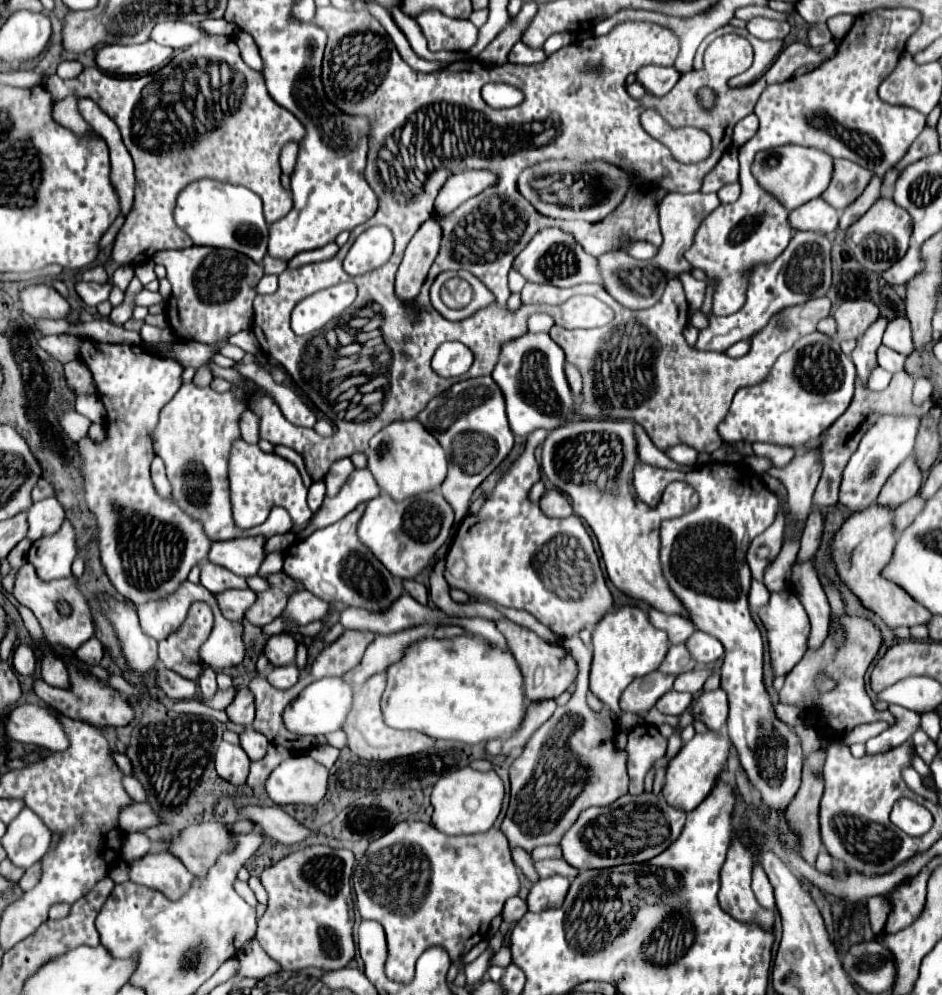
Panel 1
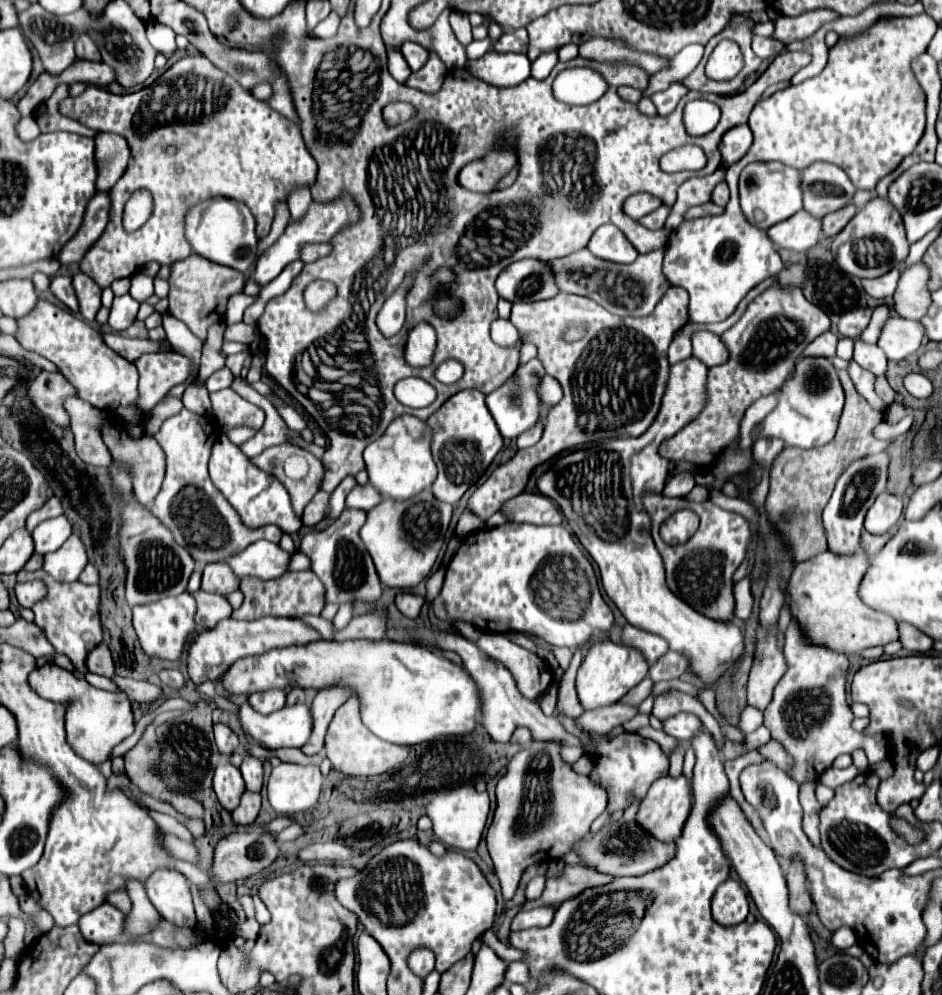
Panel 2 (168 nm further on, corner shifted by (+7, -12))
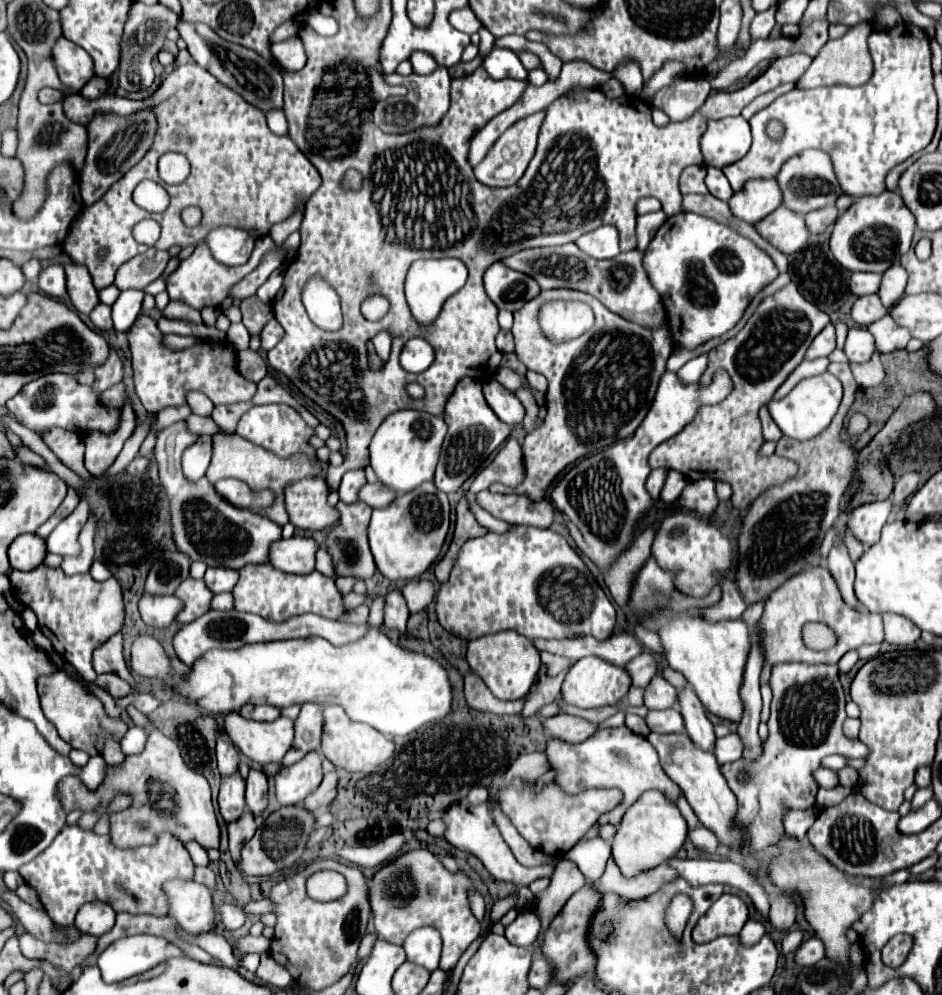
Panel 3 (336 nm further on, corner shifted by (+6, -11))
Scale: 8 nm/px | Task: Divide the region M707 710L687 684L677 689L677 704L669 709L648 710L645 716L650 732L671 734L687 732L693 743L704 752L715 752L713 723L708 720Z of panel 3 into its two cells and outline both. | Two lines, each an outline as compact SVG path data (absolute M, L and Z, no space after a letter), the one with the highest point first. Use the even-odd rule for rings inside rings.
M690 684L677 689L676 707L684 718L685 732L693 743L704 752L715 752L717 737L714 735L713 723L708 720L707 710Z
M676 706L663 710L648 710L645 720L650 732L660 734L685 732L684 718Z

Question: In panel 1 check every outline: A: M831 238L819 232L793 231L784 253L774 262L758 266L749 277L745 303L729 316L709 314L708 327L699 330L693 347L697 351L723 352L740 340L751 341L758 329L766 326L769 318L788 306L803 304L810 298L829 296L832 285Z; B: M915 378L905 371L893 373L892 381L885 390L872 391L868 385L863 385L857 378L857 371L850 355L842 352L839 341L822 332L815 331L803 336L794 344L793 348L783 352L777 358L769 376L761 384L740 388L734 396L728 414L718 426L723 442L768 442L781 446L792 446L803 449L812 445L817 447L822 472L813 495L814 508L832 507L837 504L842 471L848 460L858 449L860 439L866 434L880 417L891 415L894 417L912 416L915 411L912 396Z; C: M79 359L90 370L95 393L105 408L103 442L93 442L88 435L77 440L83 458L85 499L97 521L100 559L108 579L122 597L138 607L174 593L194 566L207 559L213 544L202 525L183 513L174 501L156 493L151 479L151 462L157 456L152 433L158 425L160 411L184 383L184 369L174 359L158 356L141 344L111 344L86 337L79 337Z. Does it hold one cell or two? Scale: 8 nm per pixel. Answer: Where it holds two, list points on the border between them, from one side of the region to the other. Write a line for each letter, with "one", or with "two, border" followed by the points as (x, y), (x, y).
A: one
B: two, border (856, 377), (854, 379), (854, 391), (849, 404), (813, 444)
C: one

